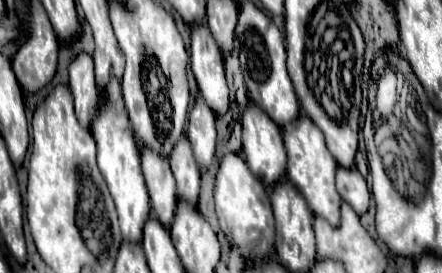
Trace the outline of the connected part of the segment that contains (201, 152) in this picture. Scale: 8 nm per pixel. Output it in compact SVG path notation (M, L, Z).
M197 97L189 113L187 137L193 145L193 153L201 169L209 167L215 157L215 139L217 139L215 121L217 121L215 111L205 103L203 97Z

